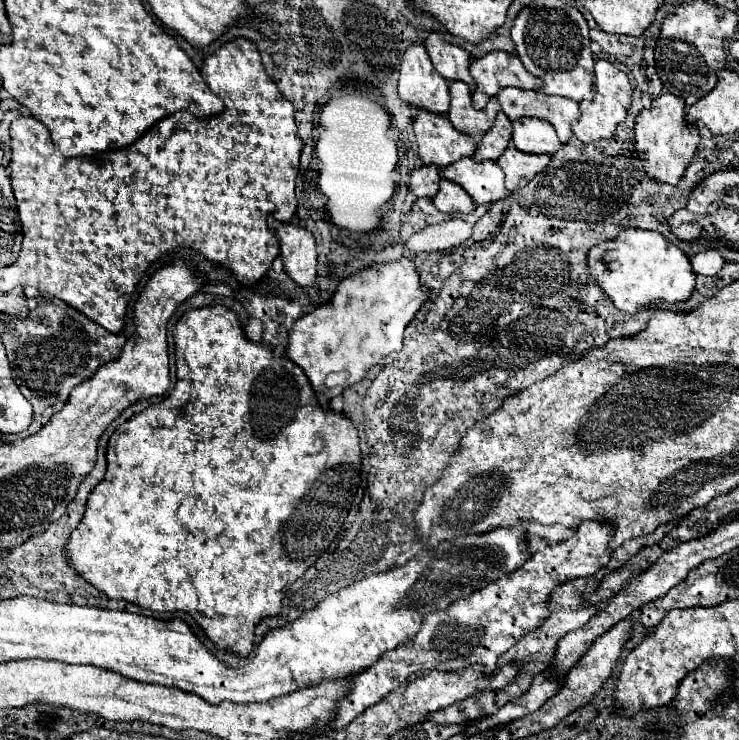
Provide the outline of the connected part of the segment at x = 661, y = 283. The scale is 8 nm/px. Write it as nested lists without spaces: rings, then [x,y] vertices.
[[[626,229],[616,241],[606,241],[592,247],[592,253],[588,253],[588,271],[592,277],[596,277],[614,305],[630,315],[658,301],[688,301],[696,287],[696,273],[686,253],[670,243],[664,235],[644,229]]]

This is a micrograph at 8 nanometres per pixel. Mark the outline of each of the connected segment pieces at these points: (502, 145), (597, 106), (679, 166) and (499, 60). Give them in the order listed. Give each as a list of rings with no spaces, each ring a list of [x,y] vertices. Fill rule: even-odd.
[[[500,111],[498,117],[496,117],[496,123],[492,127],[492,131],[488,131],[488,135],[480,137],[480,141],[478,141],[478,149],[474,153],[476,163],[482,163],[486,159],[496,161],[506,151],[510,139],[512,139],[512,123]]]
[[[606,59],[596,61],[596,81],[598,91],[592,101],[580,101],[580,119],[572,125],[574,135],[582,143],[594,143],[600,139],[610,139],[614,135],[614,129],[626,119],[626,113],[632,103],[632,87],[628,81],[628,75],[620,71],[614,63]]]
[[[670,93],[658,95],[652,101],[652,107],[644,109],[636,117],[636,123],[634,123],[636,153],[644,161],[646,175],[654,181],[678,185],[684,171],[688,169],[688,165],[694,159],[696,147],[700,143],[700,135],[698,135],[698,127],[688,127],[686,119],[684,119],[684,107],[686,107],[684,101],[676,99]]]
[[[492,51],[480,59],[474,59],[470,65],[470,73],[476,83],[476,91],[490,97],[496,97],[504,87],[518,89],[538,89],[542,87],[540,79],[536,79],[530,71],[522,67],[522,61],[516,55],[504,51]]]

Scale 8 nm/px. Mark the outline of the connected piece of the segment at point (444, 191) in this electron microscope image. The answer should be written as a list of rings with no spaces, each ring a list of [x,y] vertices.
[[[448,179],[440,181],[440,191],[434,197],[434,205],[442,213],[472,213],[476,209],[472,199],[468,199],[456,183],[448,183]]]

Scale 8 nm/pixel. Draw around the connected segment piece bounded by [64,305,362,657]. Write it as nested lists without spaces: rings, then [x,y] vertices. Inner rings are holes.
[[[222,305],[190,309],[176,323],[174,331],[176,343],[176,367],[178,367],[178,383],[174,391],[158,405],[148,407],[146,411],[130,417],[124,425],[120,425],[106,449],[108,469],[104,475],[104,483],[96,485],[88,497],[86,513],[80,525],[72,531],[68,539],[66,557],[70,559],[76,573],[92,583],[98,591],[108,595],[110,599],[122,599],[134,603],[138,607],[150,611],[186,611],[204,635],[216,645],[216,649],[248,657],[254,643],[254,629],[264,617],[274,617],[280,613],[282,599],[286,595],[288,585],[292,585],[298,577],[306,573],[310,565],[326,551],[326,547],[334,541],[338,531],[342,529],[350,505],[354,501],[356,489],[360,485],[360,441],[358,431],[350,419],[344,415],[322,409],[316,401],[316,395],[308,383],[308,377],[300,373],[290,359],[274,357],[272,349],[252,343],[244,337],[240,321],[236,313]],[[324,475],[324,483],[316,483]]]

